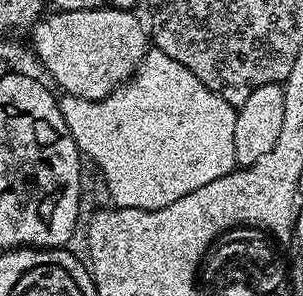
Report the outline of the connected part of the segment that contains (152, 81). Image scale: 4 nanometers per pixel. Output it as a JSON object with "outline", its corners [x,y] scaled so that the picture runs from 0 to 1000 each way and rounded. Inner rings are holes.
{"outline":[[[515,162],[482,166],[479,196],[452,220],[452,236],[436,264],[389,291],[383,304],[366,307],[353,328],[330,331],[323,345],[274,338],[271,331],[251,331],[241,318],[205,314],[195,331],[195,378],[215,409],[215,436],[234,446],[244,493],[267,510],[290,544],[297,534],[333,571],[333,588],[347,598],[347,628],[360,639],[363,662],[386,679],[376,686],[416,709],[442,716],[541,713],[578,676],[591,676],[591,662],[617,662],[630,649],[644,649],[644,635],[657,635],[696,608],[723,608],[723,595],[762,584],[782,561],[782,530],[776,527],[776,405],[782,402],[782,375],[776,361],[749,351],[749,338],[736,338],[719,318],[683,301],[630,240],[604,230],[604,216],[591,216],[591,203],[564,203],[564,189],[551,189]]]}

